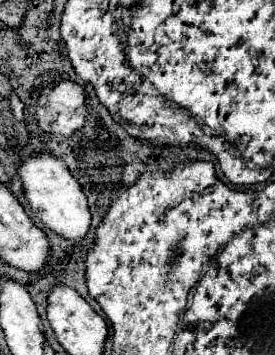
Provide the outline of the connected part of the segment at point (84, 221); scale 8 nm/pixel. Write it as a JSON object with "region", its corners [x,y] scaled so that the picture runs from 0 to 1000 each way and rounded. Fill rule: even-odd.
{"region":[[[145,431],[145,437],[116,437],[102,442],[80,465],[73,465],[73,499],[87,515],[87,544],[95,561],[124,594],[124,606],[175,639],[189,645],[204,662],[255,673],[255,679],[291,679],[335,628],[335,600],[320,589],[320,566],[313,549],[298,544],[291,515],[247,487],[240,465],[225,448],[204,448],[182,431]]]}

